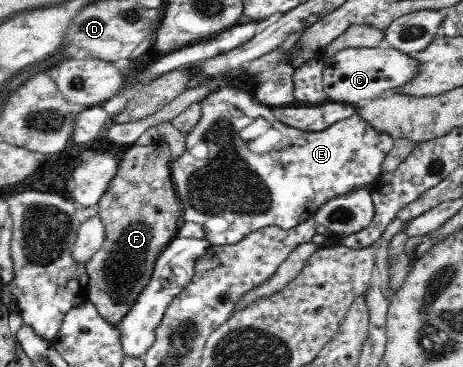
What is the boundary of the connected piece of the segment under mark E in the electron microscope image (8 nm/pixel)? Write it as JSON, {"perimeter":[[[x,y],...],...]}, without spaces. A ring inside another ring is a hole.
{"perimeter":[[[226,86],[207,94],[199,105],[201,117],[197,125],[184,135],[184,150],[177,157],[172,157],[169,169],[174,192],[182,207],[183,221],[198,223],[212,245],[233,245],[246,233],[261,226],[295,227],[311,218],[321,205],[335,196],[369,187],[372,182],[377,184],[383,161],[393,147],[392,137],[374,131],[357,112],[323,131],[305,132],[275,119],[273,107],[257,103],[251,90]],[[259,117],[265,125],[261,125],[261,129],[253,129],[257,137],[249,137],[249,141],[245,141],[249,125]]]}

